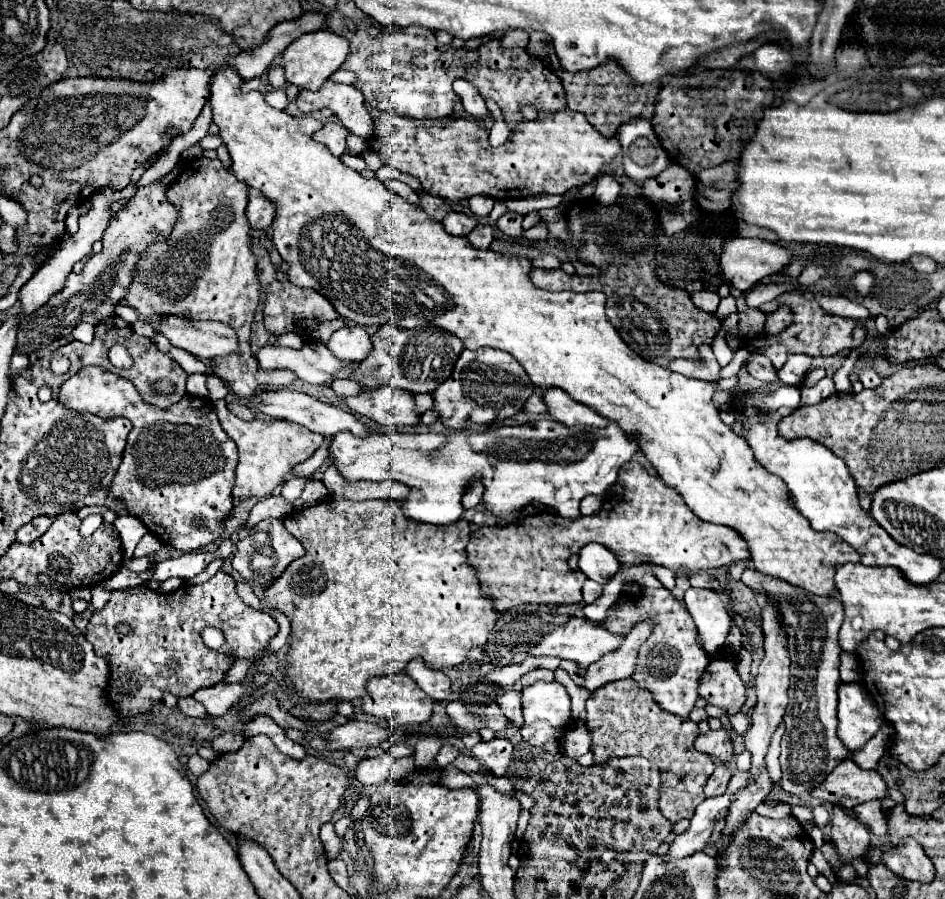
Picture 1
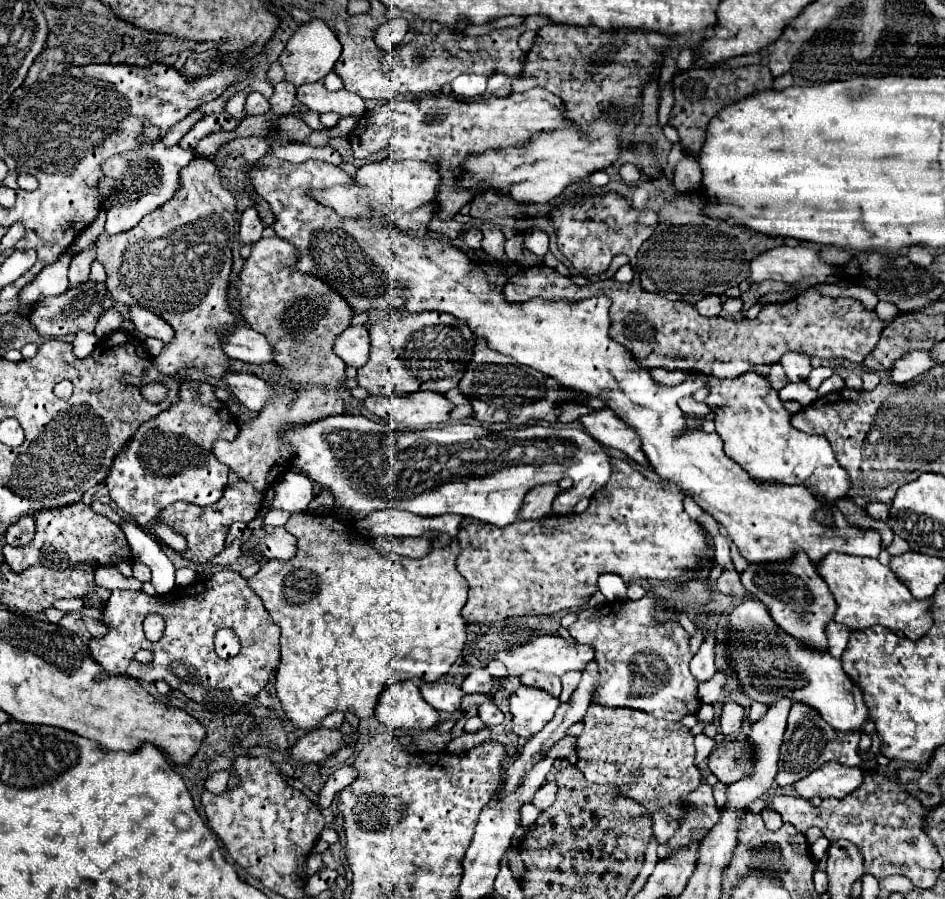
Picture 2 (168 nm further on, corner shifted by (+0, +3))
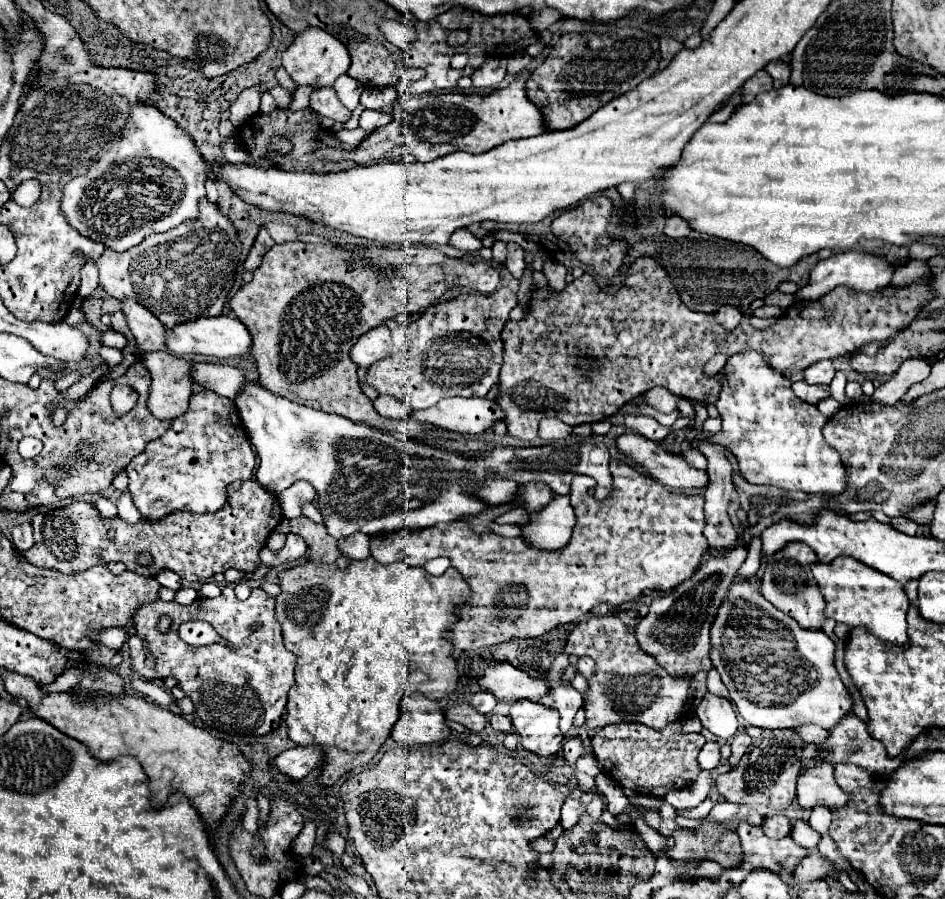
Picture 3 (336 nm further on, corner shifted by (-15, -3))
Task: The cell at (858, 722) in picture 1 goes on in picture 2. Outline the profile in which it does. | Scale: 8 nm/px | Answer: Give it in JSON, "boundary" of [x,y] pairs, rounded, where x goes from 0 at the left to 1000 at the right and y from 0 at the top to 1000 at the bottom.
{"boundary":[[[792,665],[781,672],[772,683],[770,701],[770,732],[779,743],[787,770],[792,770],[796,779],[817,783],[825,774],[834,774],[840,781],[851,781],[868,790],[868,796],[889,814],[914,814],[921,794],[910,763],[876,725],[851,723],[847,714],[838,714],[834,705],[821,701],[813,676],[804,667]]]}

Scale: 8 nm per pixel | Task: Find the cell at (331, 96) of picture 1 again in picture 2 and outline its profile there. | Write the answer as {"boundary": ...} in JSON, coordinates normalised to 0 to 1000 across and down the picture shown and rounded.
{"boundary":[[[341,89],[330,91],[330,93],[320,93],[313,102],[313,109],[317,116],[326,118],[328,122],[332,122],[337,127],[356,125],[362,131],[368,131],[368,129],[381,131],[387,125],[387,116],[379,105],[368,102],[364,98],[349,102],[349,100],[345,100]]]}

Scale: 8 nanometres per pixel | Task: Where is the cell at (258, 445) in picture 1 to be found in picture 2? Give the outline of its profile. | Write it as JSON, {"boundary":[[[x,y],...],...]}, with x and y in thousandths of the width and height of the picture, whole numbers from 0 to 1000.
{"boundary":[[[294,263],[275,265],[269,269],[258,300],[254,303],[254,349],[267,367],[279,372],[292,385],[292,405],[301,409],[296,423],[290,425],[296,440],[288,443],[269,467],[254,469],[248,492],[226,494],[224,501],[254,534],[267,538],[275,547],[286,543],[311,509],[311,498],[298,489],[301,478],[364,458],[364,447],[356,432],[366,423],[366,405],[351,392],[351,383],[353,376],[370,363],[372,345],[366,340],[364,331],[358,331],[358,327],[337,309],[307,300],[311,283],[311,274]]]}

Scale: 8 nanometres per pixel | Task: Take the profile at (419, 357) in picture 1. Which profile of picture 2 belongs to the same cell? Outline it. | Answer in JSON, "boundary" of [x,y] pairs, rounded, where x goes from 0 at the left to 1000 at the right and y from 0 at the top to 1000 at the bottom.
{"boundary":[[[447,347],[447,349],[411,349],[389,363],[392,369],[392,400],[379,409],[379,429],[389,438],[428,438],[440,434],[474,436],[483,432],[491,416],[495,398],[499,398],[502,372],[495,363],[476,349]]]}

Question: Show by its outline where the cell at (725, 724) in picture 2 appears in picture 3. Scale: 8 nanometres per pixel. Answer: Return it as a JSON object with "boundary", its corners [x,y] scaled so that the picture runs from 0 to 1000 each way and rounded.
{"boundary":[[[778,819],[776,823],[774,823],[774,841],[771,841],[771,852],[774,854],[778,854],[780,850],[782,850],[782,845],[784,845],[784,841],[790,836],[790,832],[793,832],[793,828],[795,828],[795,821],[793,819]]]}

